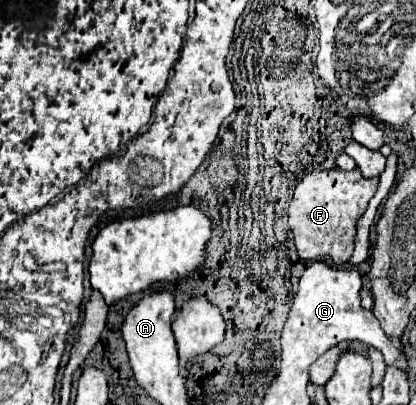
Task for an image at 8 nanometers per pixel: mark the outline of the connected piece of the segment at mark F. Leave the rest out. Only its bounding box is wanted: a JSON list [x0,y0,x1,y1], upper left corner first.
[288,170,378,264]

